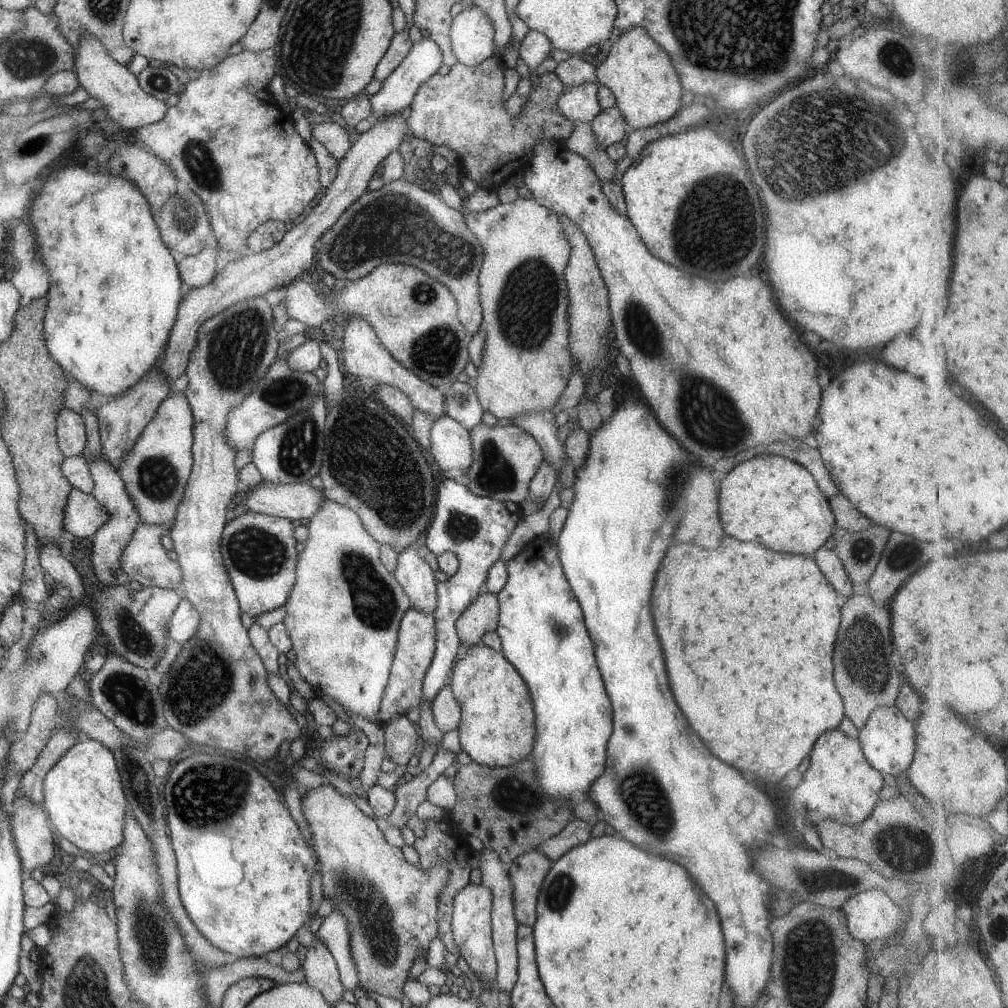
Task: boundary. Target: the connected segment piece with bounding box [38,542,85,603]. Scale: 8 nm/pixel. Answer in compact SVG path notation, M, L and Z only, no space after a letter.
M41 544L38 550L38 559L41 568L51 576L56 586L62 586L69 590L69 596L75 603L83 603L85 590L83 584L71 563L62 555L59 547L53 544Z

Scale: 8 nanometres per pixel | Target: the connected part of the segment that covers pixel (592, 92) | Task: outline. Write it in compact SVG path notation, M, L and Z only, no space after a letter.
M579 84L573 88L565 89L557 100L557 108L563 118L577 122L591 122L593 117L601 110L597 102L598 84Z

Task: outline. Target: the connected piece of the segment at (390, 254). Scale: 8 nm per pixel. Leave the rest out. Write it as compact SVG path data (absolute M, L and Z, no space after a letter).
M401 178L383 183L378 190L366 189L318 240L321 245L315 252L315 265L319 264L318 267L324 273L331 274L339 284L357 280L383 263L401 263L415 267L449 289L456 300L457 318L465 332L471 334L471 337L477 332L482 319L478 282L483 260L481 243L467 228L462 214L446 205L427 186L422 187L419 178Z

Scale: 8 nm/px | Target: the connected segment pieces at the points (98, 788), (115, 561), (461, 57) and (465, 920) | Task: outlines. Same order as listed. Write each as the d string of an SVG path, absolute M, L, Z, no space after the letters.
M82 737L68 748L49 770L42 782L43 802L47 818L58 837L68 840L76 848L91 853L100 854L116 849L122 841L123 822L129 812L127 800L123 794L120 776L113 754L100 742Z
M95 456L91 460L91 464L88 464L88 468L93 480L93 490L90 495L109 514L105 524L101 524L97 528L97 532L91 536L92 548L90 560L98 583L102 586L113 586L117 585L115 572L121 569L121 564L119 564L121 550L125 548L125 544L131 540L131 534L136 530L138 514L133 506L133 502L125 492L125 487L123 481L119 478L118 471L103 456Z
M469 6L452 18L449 40L457 62L474 67L493 53L491 20L477 6Z
M469 881L453 898L453 912L451 913L450 926L452 936L460 956L465 960L469 970L477 978L479 986L487 984L485 989L490 990L489 1000L491 1001L496 991L495 973L496 958L492 946L491 932L491 892L489 888Z

